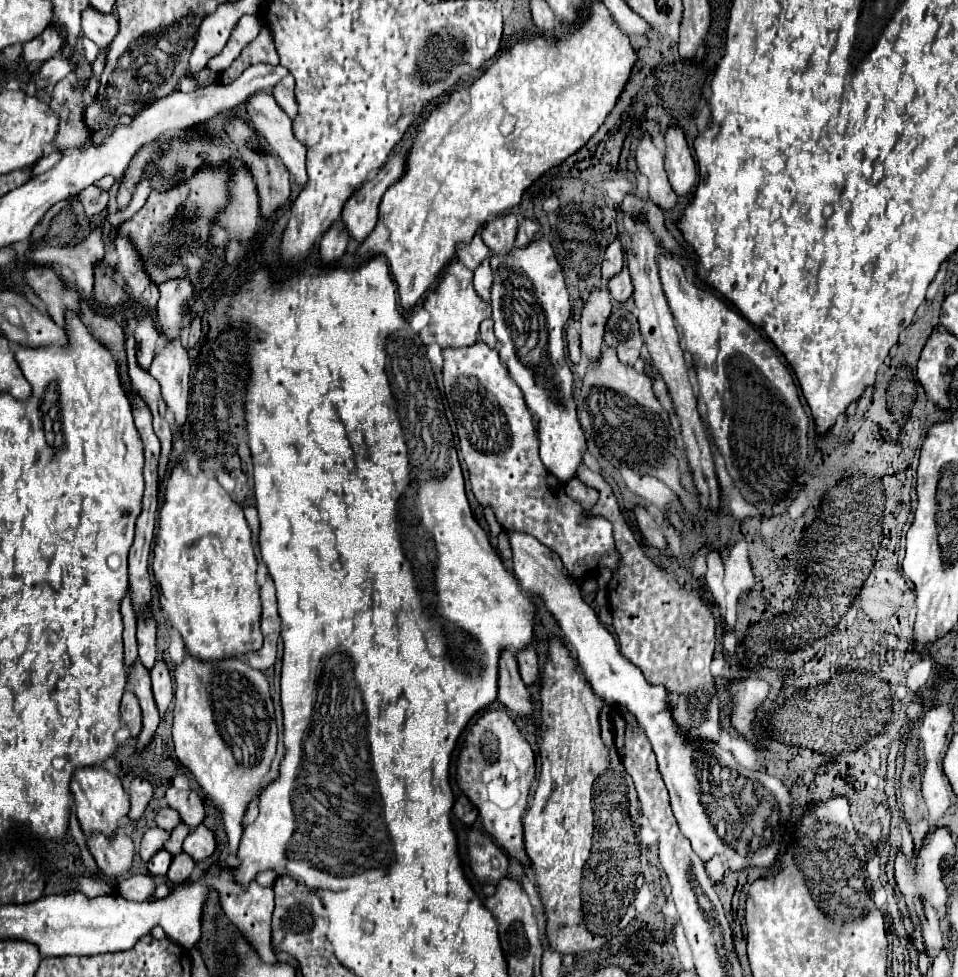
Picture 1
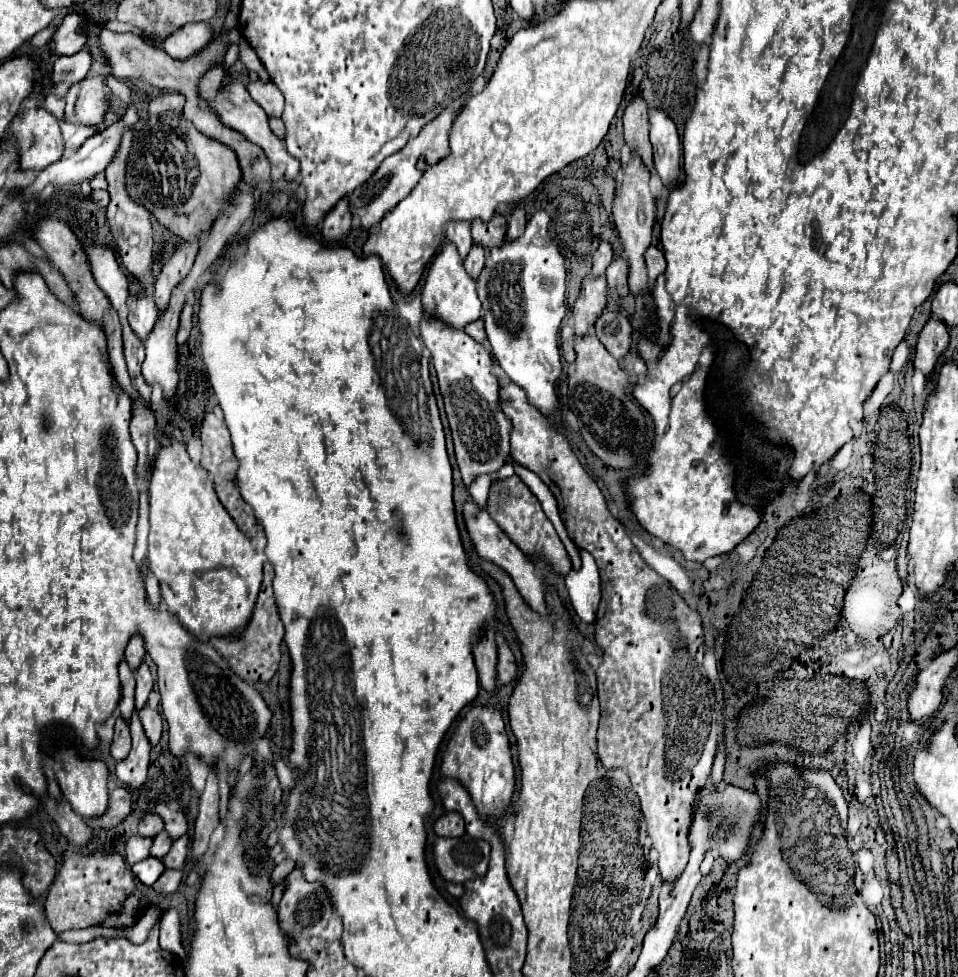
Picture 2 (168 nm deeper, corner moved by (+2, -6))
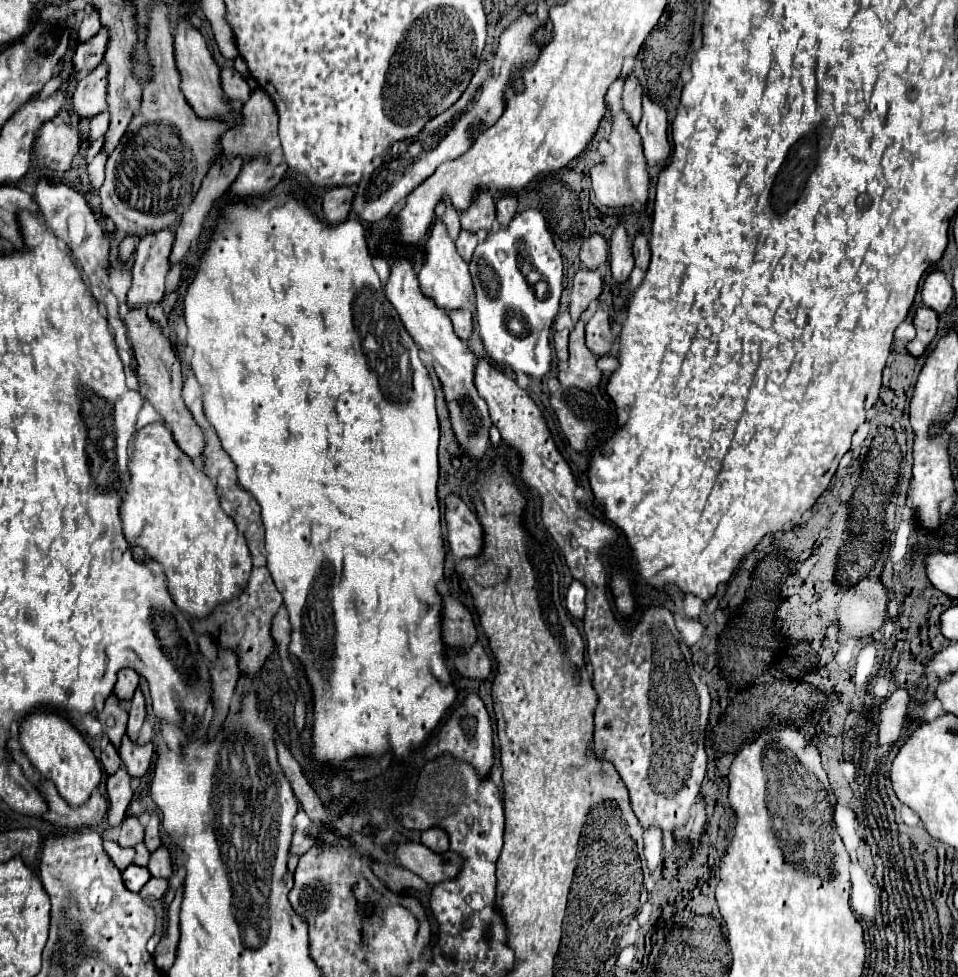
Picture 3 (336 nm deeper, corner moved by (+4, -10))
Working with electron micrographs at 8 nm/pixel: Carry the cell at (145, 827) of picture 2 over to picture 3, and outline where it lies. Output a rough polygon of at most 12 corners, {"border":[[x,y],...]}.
{"border":[[136,816],[122,822],[118,844],[128,848],[140,844],[144,826]]}

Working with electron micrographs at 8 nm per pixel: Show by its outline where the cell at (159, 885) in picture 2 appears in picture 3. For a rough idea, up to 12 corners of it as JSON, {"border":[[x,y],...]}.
{"border":[[150,878],[142,888],[144,900],[160,900],[168,890],[166,878]]}

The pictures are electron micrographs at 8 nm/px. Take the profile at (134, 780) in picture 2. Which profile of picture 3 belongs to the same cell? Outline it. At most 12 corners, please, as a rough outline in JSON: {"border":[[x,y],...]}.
{"border":[[126,766],[108,776],[108,824],[116,828],[134,796]]}

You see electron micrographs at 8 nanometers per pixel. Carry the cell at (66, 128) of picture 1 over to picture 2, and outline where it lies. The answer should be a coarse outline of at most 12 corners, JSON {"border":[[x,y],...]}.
{"border":[[102,76],[66,94],[66,122],[98,124],[110,106]]}

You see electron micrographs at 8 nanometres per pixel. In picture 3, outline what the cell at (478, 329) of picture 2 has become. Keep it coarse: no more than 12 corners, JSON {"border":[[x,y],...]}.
{"border":[[468,308],[450,312],[454,332],[462,340],[472,336],[474,328]]}

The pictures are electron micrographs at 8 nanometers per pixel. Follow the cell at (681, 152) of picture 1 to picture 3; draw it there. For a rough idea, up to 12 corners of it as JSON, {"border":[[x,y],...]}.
{"border":[[644,96],[638,126],[650,166],[670,156],[666,110]]}

